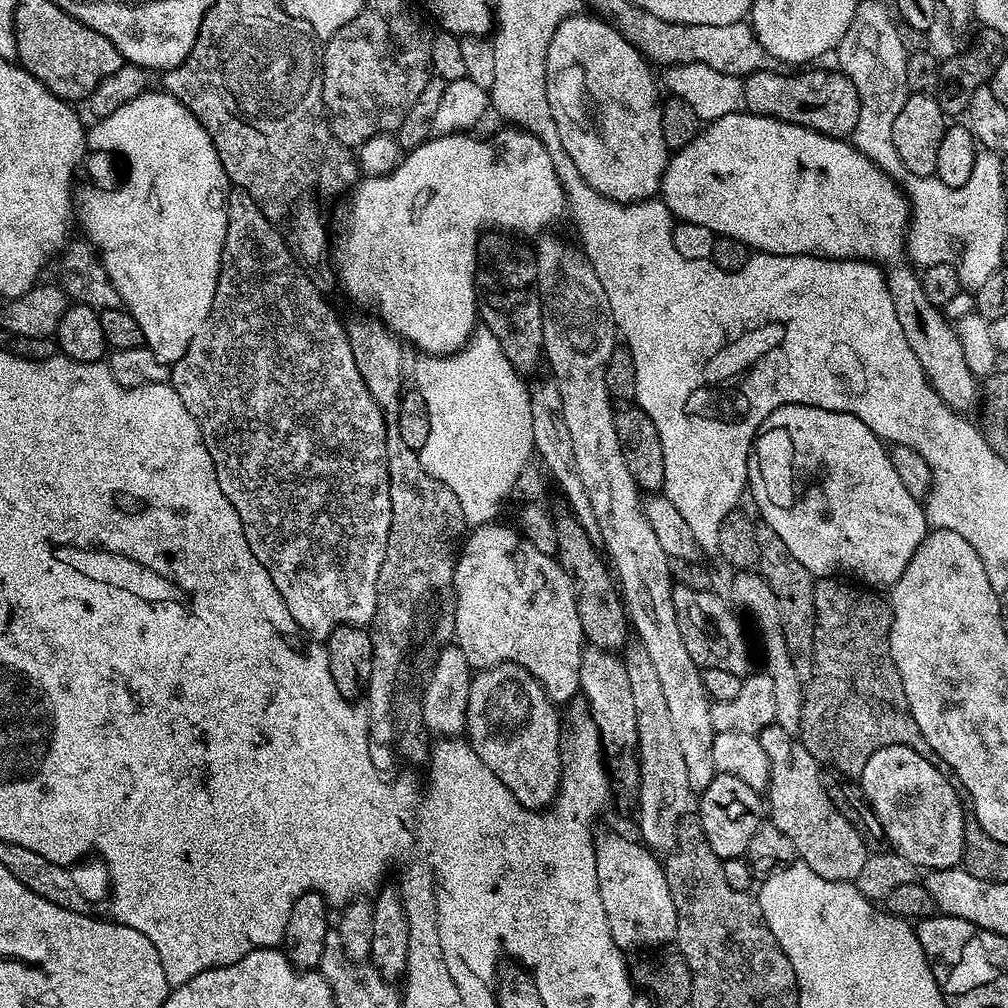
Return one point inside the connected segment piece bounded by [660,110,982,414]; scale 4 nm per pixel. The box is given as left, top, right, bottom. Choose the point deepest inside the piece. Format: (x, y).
(780, 188)

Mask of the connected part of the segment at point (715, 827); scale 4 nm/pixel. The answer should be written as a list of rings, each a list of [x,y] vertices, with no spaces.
[[[717,774],[699,793],[698,808],[700,816],[698,823],[706,834],[706,842],[710,842],[710,850],[718,854],[722,861],[743,857],[750,846],[750,838],[754,838],[754,830],[758,830],[766,820],[766,804],[761,793],[754,791],[742,778]]]

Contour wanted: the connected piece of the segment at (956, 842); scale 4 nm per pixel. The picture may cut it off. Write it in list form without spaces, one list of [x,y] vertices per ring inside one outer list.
[[[886,746],[870,754],[858,788],[867,807],[882,822],[891,851],[906,862],[918,870],[931,870],[955,868],[963,861],[966,808],[960,805],[957,785],[932,760],[906,746]]]

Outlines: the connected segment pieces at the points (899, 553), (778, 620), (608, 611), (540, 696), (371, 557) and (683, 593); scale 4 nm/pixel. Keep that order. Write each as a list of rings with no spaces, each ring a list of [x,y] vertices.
[[[784,404],[774,410],[762,422],[756,432],[756,439],[752,442],[752,450],[748,453],[747,487],[750,489],[750,496],[752,492],[752,500],[756,503],[757,510],[760,511],[759,519],[771,526],[774,534],[778,534],[778,538],[786,542],[786,550],[790,550],[790,554],[794,554],[794,558],[798,558],[798,562],[802,562],[802,566],[806,566],[806,570],[810,570],[816,578],[832,578],[839,574],[876,590],[891,589],[898,582],[898,578],[902,578],[902,570],[906,570],[910,558],[914,558],[914,550],[918,550],[918,546],[930,531],[928,520],[924,516],[923,503],[914,499],[906,491],[906,486],[902,486],[898,473],[894,471],[894,462],[885,441],[874,435],[866,422],[854,418],[854,414],[822,410],[809,404]]]
[[[740,570],[734,576],[736,577],[728,584],[726,596],[733,609],[739,610],[745,617],[748,615],[756,623],[756,632],[760,635],[760,648],[764,651],[762,668],[763,671],[770,674],[770,679],[774,682],[775,724],[782,726],[786,734],[799,737],[805,681],[798,678],[794,670],[794,662],[790,662],[790,650],[786,650],[786,638],[782,634],[782,614],[778,610],[778,598],[774,598],[774,590],[770,590],[770,582],[766,582],[766,578],[761,576],[759,571]]]
[[[567,515],[555,517],[558,530],[558,550],[555,557],[572,583],[574,602],[578,606],[578,622],[582,622],[585,641],[594,648],[623,649],[630,636],[630,621],[624,611],[624,601],[617,581],[601,549],[592,544],[590,538],[586,538],[586,530],[582,530],[575,515]]]
[[[495,664],[481,668],[472,677],[470,702],[466,706],[466,739],[473,750],[494,770],[494,774],[518,798],[524,808],[544,810],[551,805],[560,790],[562,767],[562,722],[556,718],[557,705],[552,703],[548,692],[522,666]]]
[[[238,187],[229,191],[227,206],[226,242],[222,250],[214,302],[202,330],[194,334],[194,342],[190,342],[186,354],[182,354],[182,358],[171,365],[170,383],[178,398],[182,398],[182,406],[186,406],[186,410],[190,410],[198,422],[206,450],[216,464],[218,486],[222,486],[222,494],[226,494],[230,506],[234,506],[242,522],[242,530],[250,542],[250,550],[254,550],[258,562],[266,566],[274,586],[278,586],[278,594],[282,594],[301,633],[313,641],[324,642],[338,626],[368,626],[374,618],[378,570],[382,570],[392,517],[388,477],[389,425],[384,424],[385,412],[376,405],[370,390],[366,388],[366,382],[362,382],[362,374],[358,374],[358,366],[354,366],[354,354],[350,354],[345,321],[340,321],[335,310],[324,301],[323,294],[316,289],[317,281],[298,263],[284,233],[268,221],[254,198],[250,198],[250,194]]]
[[[682,583],[673,587],[672,601],[678,618],[678,631],[682,633],[682,642],[686,642],[690,658],[694,658],[702,670],[730,670],[730,674],[738,674],[743,678],[753,671],[754,665],[748,661],[748,644],[744,641],[741,617],[733,611],[723,595],[715,596],[714,593],[712,590],[694,590]]]

